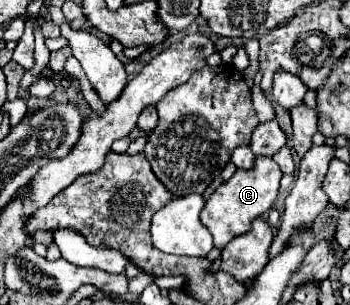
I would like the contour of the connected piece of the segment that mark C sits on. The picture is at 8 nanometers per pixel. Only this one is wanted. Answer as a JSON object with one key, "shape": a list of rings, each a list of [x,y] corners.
{"shape":[[[257,157],[255,167],[251,171],[237,169],[229,181],[225,181],[215,189],[215,193],[205,201],[205,207],[199,215],[201,223],[213,235],[213,247],[223,249],[233,237],[247,233],[255,217],[261,217],[271,209],[273,201],[277,199],[279,179],[281,179],[281,171],[279,167],[275,167],[271,157]]]}

